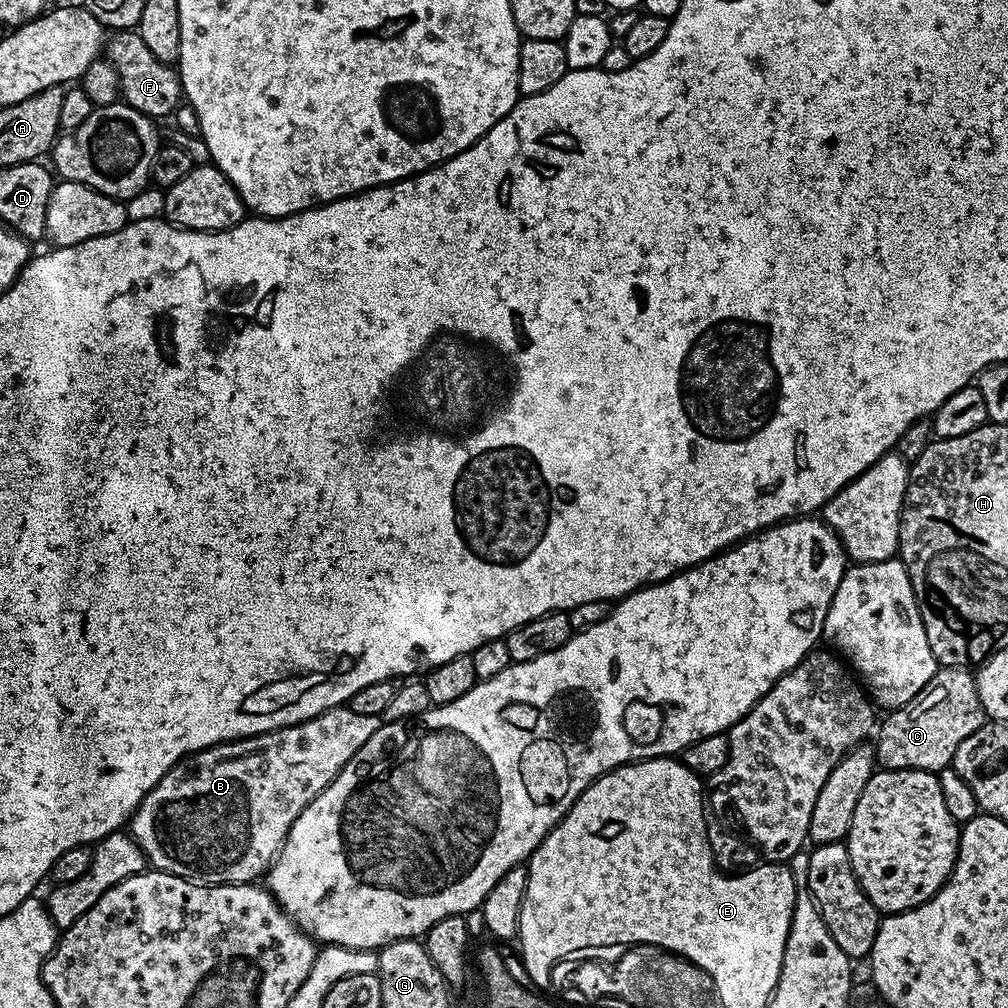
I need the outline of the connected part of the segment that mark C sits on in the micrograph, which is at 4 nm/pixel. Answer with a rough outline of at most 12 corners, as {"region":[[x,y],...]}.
{"region":[[937,667],[883,717],[884,770],[937,774],[986,722],[975,675]]}

